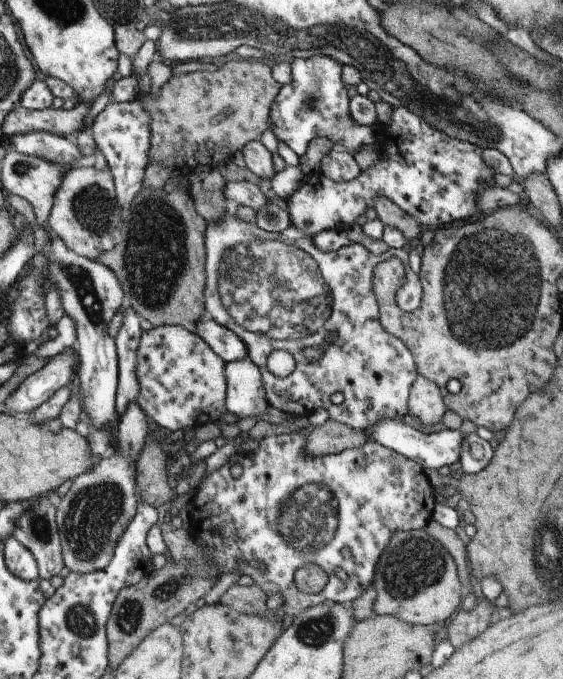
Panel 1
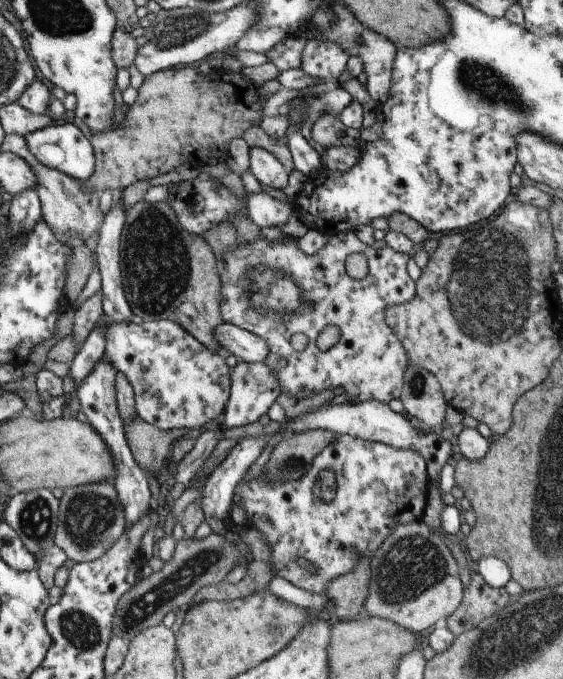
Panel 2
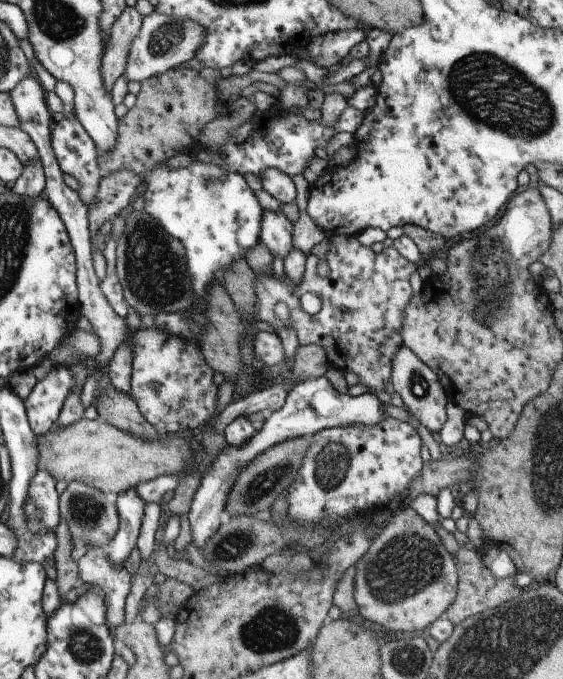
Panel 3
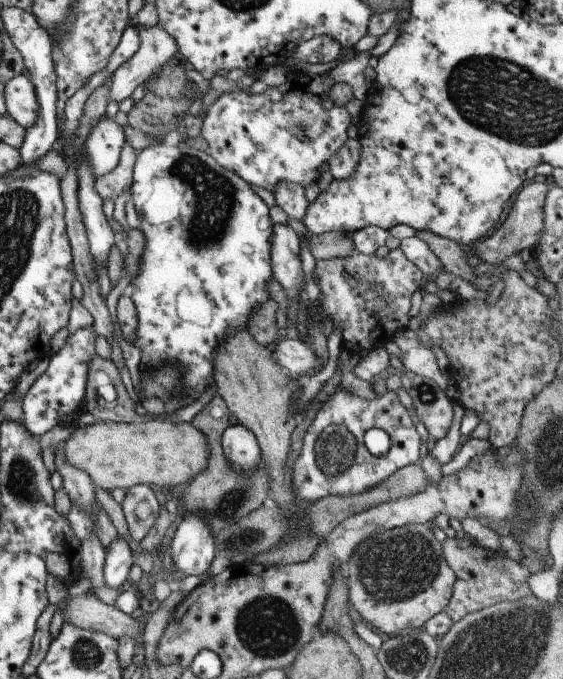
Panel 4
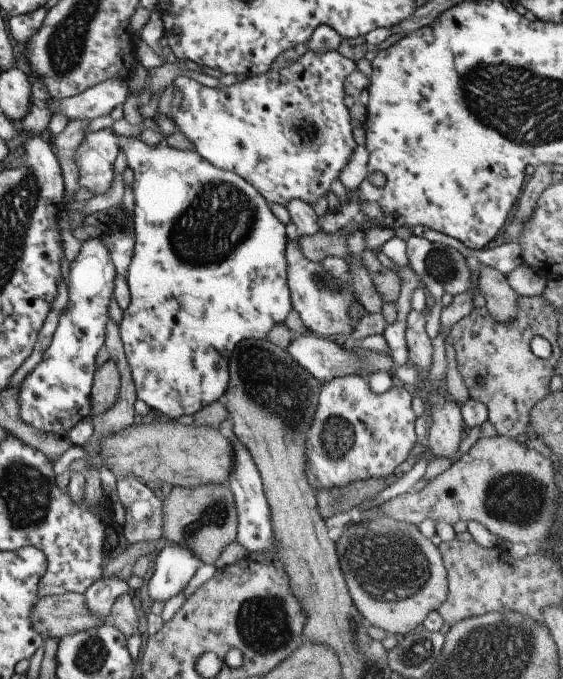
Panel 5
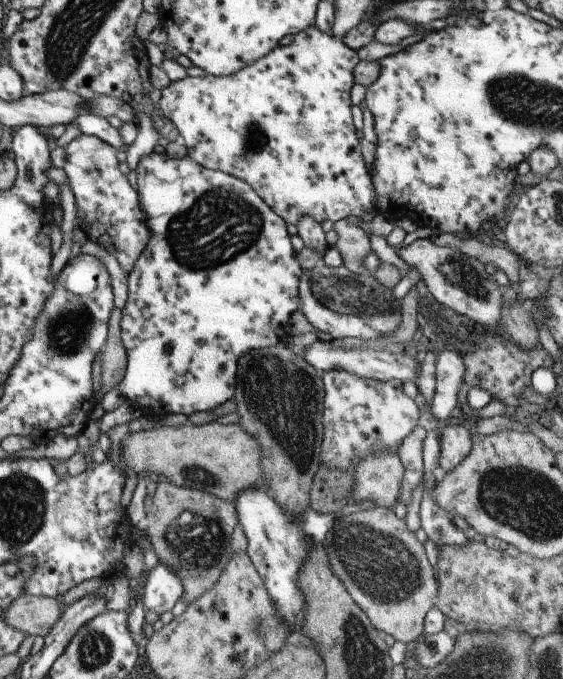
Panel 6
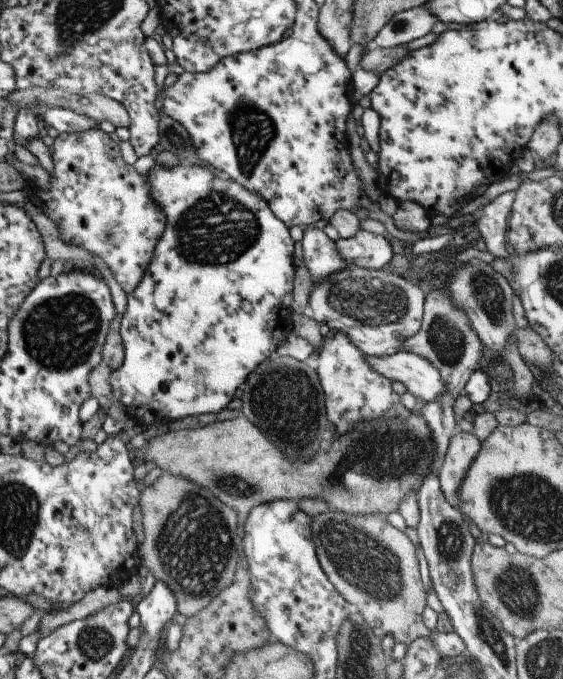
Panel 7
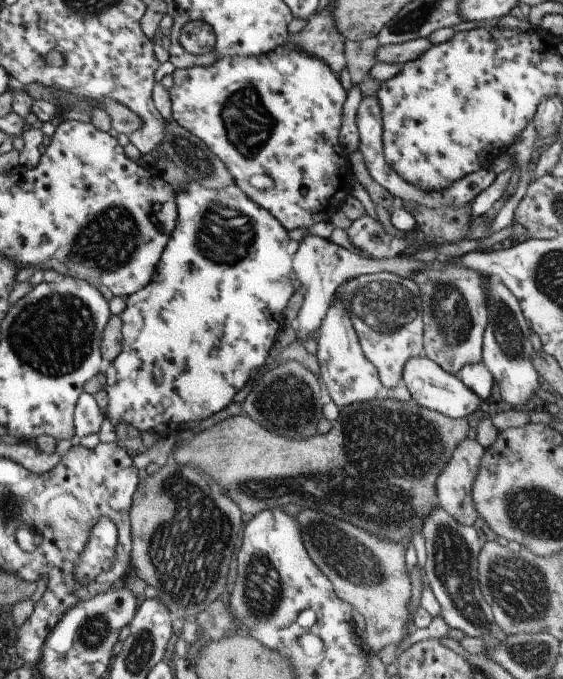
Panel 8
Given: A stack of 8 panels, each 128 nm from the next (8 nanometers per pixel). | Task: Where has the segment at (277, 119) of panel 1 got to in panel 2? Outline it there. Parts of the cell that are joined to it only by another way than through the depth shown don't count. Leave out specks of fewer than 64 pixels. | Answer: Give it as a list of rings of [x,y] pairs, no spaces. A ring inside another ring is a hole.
[[[308,41],[302,53],[299,69],[302,69],[308,76],[311,76],[311,82],[305,89],[299,89],[304,94],[290,100],[289,109],[285,114],[290,122],[287,128],[287,146],[292,154],[294,169],[302,171],[307,178],[318,174],[321,166],[319,164],[319,155],[316,153],[308,140],[302,135],[301,126],[304,123],[304,116],[308,116],[313,121],[322,115],[339,115],[347,104],[352,102],[352,95],[348,93],[341,85],[345,72],[347,70],[347,60],[350,58],[339,45],[333,43],[318,43],[317,41]]]

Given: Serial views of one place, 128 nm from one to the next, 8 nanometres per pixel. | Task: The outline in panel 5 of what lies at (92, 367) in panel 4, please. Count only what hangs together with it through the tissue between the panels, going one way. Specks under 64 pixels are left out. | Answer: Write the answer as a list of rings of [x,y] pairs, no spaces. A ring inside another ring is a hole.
[[[108,359],[94,373],[94,382],[90,393],[91,415],[101,415],[113,408],[119,397],[121,378],[118,367]]]

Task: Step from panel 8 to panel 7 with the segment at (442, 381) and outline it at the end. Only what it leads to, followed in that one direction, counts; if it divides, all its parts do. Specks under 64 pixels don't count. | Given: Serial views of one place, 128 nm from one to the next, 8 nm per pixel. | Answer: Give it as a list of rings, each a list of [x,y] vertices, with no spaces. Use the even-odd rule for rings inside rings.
[[[402,349],[383,357],[364,356],[370,368],[388,380],[402,382],[415,398],[424,398],[429,403],[445,395],[439,370],[416,353]]]

